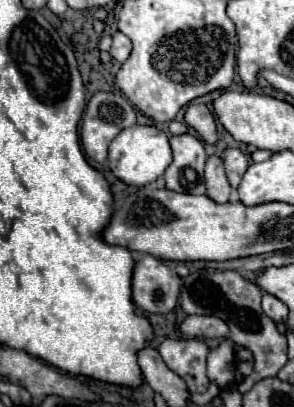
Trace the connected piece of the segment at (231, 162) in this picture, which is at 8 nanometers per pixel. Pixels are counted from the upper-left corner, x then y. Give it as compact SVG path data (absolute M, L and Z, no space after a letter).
M225 149L223 161L225 161L225 171L229 177L229 183L233 189L237 189L241 183L241 177L245 175L245 169L249 167L249 159L239 149Z

